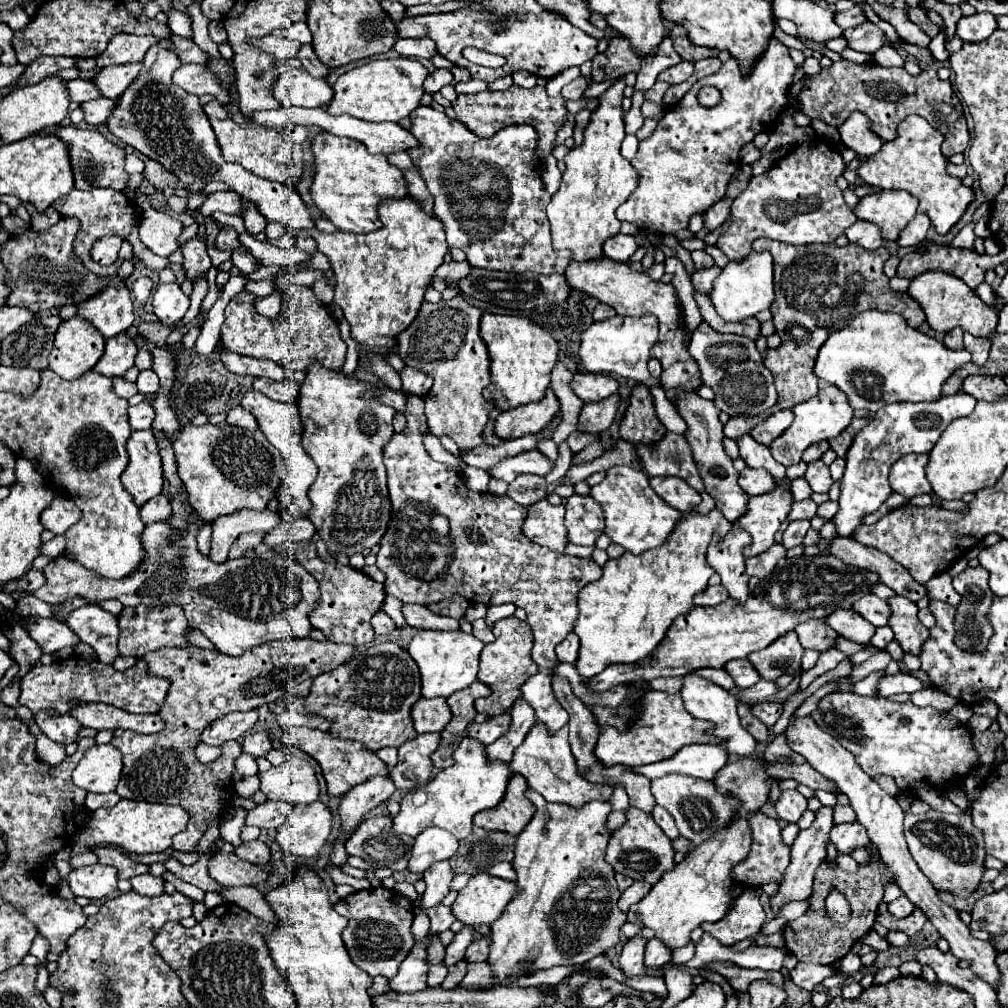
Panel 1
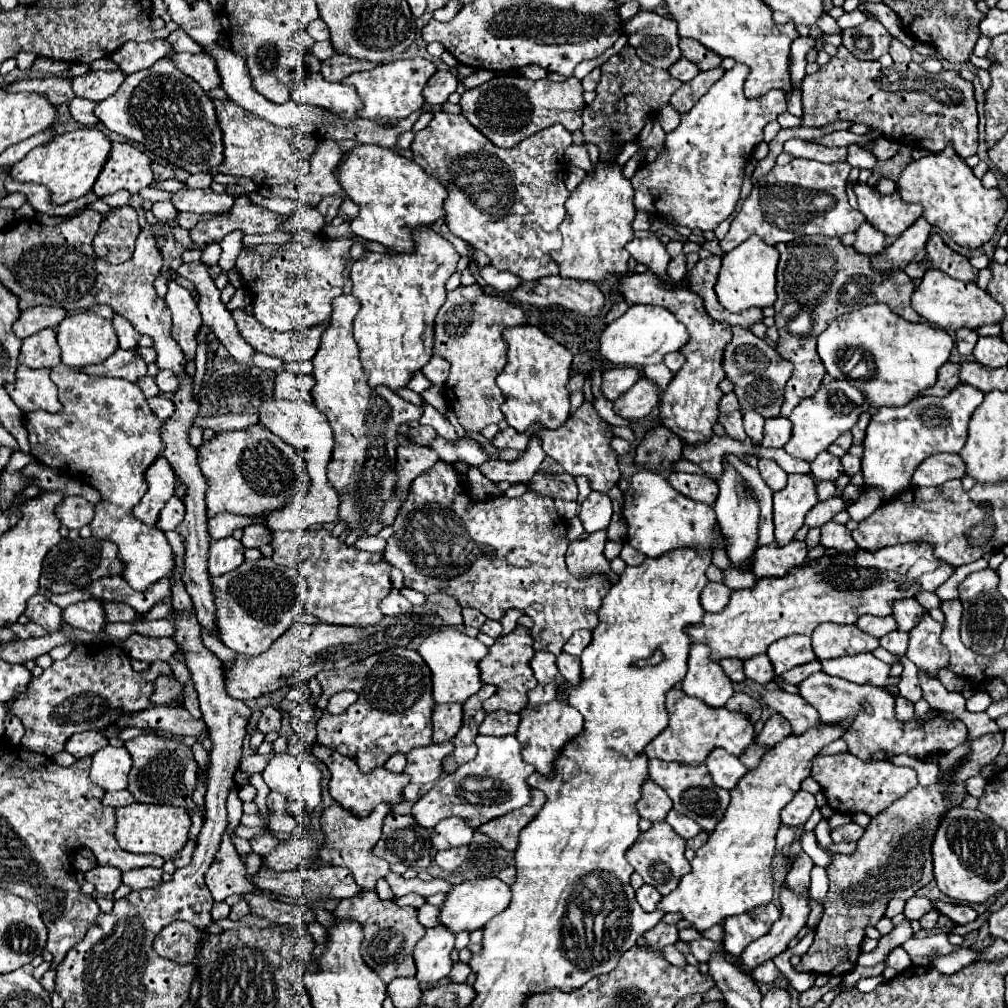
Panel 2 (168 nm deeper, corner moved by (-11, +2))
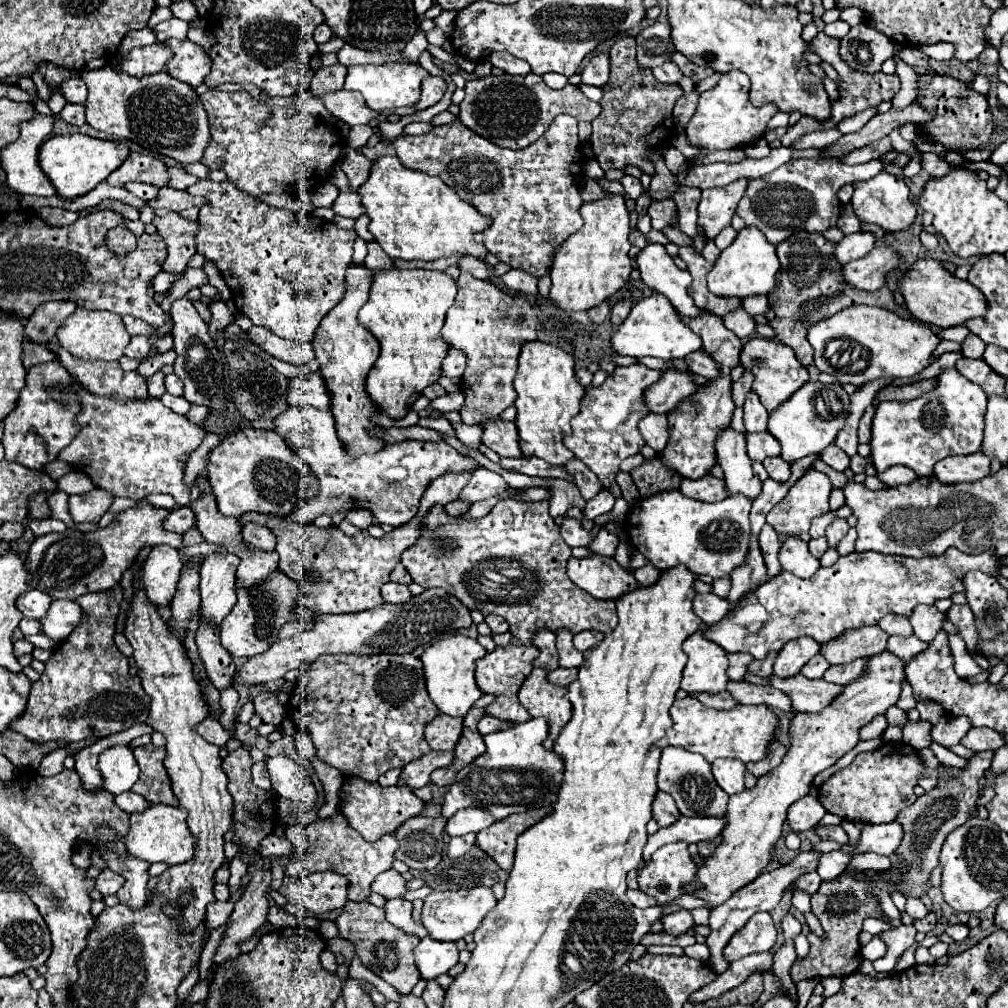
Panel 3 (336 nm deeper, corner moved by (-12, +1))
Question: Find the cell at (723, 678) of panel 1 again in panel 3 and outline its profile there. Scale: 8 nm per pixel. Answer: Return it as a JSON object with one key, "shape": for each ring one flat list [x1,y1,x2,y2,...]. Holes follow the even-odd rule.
{"shape":[[728,654,728,660,730,660,730,668,728,668,730,680,742,680,748,670,748,664,754,658,750,654]]}

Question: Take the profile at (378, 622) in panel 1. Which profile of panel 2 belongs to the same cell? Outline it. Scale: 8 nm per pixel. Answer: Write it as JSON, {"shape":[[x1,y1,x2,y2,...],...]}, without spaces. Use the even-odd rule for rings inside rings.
{"shape":[[393,589,383,601,381,601,381,613,387,617,395,617,395,615,403,615,411,611,411,603,397,591]]}

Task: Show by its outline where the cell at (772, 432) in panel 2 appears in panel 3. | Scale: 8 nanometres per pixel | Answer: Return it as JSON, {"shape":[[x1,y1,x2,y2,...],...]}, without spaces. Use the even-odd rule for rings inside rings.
{"shape":[[768,432,764,434,750,434,750,458,754,462,762,462,768,456,778,456,780,448,778,448,778,440,774,440,774,436,770,436]]}

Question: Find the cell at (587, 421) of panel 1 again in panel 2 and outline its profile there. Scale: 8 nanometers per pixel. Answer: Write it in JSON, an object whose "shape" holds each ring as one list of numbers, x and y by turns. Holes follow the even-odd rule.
{"shape":[[643,377,613,403,613,411,623,419,635,421,647,417,657,403,659,403,659,389,649,379]]}

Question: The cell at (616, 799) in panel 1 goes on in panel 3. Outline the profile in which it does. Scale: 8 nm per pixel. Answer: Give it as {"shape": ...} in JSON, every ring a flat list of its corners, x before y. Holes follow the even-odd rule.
{"shape":[[718,758,712,764,712,772,714,778,718,782,718,786,726,792,726,794,738,794,744,790,744,762,740,760,726,760,726,758]]}

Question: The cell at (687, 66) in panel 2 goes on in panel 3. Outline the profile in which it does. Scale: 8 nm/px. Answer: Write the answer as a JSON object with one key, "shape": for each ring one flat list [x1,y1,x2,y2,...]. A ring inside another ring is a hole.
{"shape":[[664,62,662,66,652,68,652,74,662,84,676,84,682,78,682,72,678,70,678,66,674,62]]}

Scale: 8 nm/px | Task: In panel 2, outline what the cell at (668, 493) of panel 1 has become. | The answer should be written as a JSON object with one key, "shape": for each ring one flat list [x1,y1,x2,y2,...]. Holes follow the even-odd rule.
{"shape":[[673,473,669,475,669,483,685,497,705,503,705,505,713,505,719,493,717,483,713,483,711,479,705,479,705,475,689,475,689,473]]}

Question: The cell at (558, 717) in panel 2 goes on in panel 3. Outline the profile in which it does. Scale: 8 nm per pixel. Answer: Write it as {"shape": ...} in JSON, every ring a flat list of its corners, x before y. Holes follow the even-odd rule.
{"shape":[[534,668,530,676,524,680,518,692,518,700,532,716,542,716,550,724,550,736,544,742,546,748,552,748,554,740,558,738,564,724,570,720,572,708,570,702,564,698,568,686,558,686,548,682,548,672,544,668]]}

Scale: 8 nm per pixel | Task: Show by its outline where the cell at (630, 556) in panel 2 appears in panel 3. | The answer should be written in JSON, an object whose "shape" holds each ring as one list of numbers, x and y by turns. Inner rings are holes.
{"shape":[[648,564,648,566,644,566,644,568,634,570,634,578,638,580,640,586,652,586,652,584,658,582,658,578,660,578,660,570,654,568,652,564]]}

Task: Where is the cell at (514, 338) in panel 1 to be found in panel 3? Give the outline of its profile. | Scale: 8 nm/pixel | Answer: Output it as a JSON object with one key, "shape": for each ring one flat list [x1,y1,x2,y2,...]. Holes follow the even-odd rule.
{"shape":[[524,344,518,360,514,388,518,392,514,406,518,408,516,426,520,432,520,450,524,458,538,456,554,466,566,466,574,454,564,446,564,436,572,432,570,420,578,414,580,400,584,396,584,388,574,376,574,358,562,348,550,344]]}

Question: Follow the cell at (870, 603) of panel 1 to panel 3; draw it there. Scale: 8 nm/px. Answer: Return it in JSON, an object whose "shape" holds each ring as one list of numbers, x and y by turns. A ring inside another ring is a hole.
{"shape":[[918,606,914,610,914,614,910,616,910,622,912,622,912,628,914,628,914,634,922,640,922,642,930,642,934,640,934,636,942,630,944,622,946,622,946,614,940,612,936,606]]}

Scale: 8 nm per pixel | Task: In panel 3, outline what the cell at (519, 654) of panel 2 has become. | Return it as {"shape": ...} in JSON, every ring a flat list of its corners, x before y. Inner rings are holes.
{"shape":[[508,644,508,646,498,646,494,652,488,652,484,658,478,660,476,664,476,684,484,694,492,694,496,696,494,702,486,708,488,714,506,720,506,722,514,722,514,724,522,724,526,720,530,720,530,712,526,712,526,708,518,702,518,690,522,686,522,682,526,680,526,676,532,672,532,662,538,656,538,648,534,648,532,644,524,646,524,644]]}

